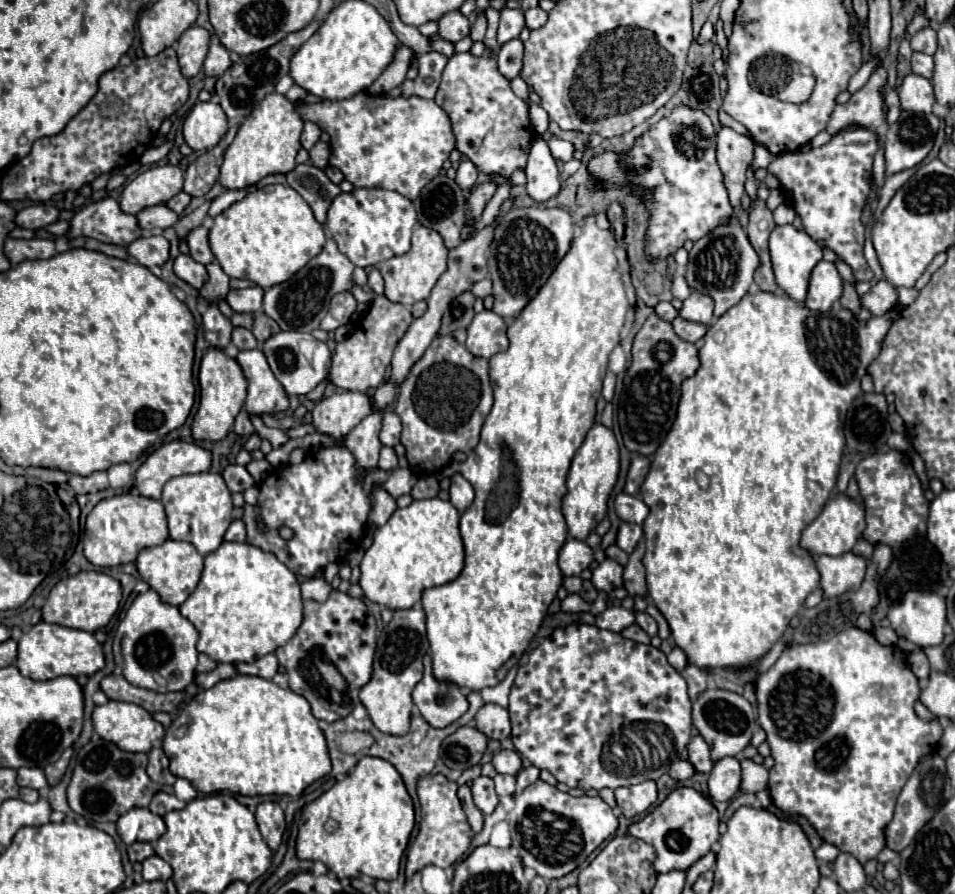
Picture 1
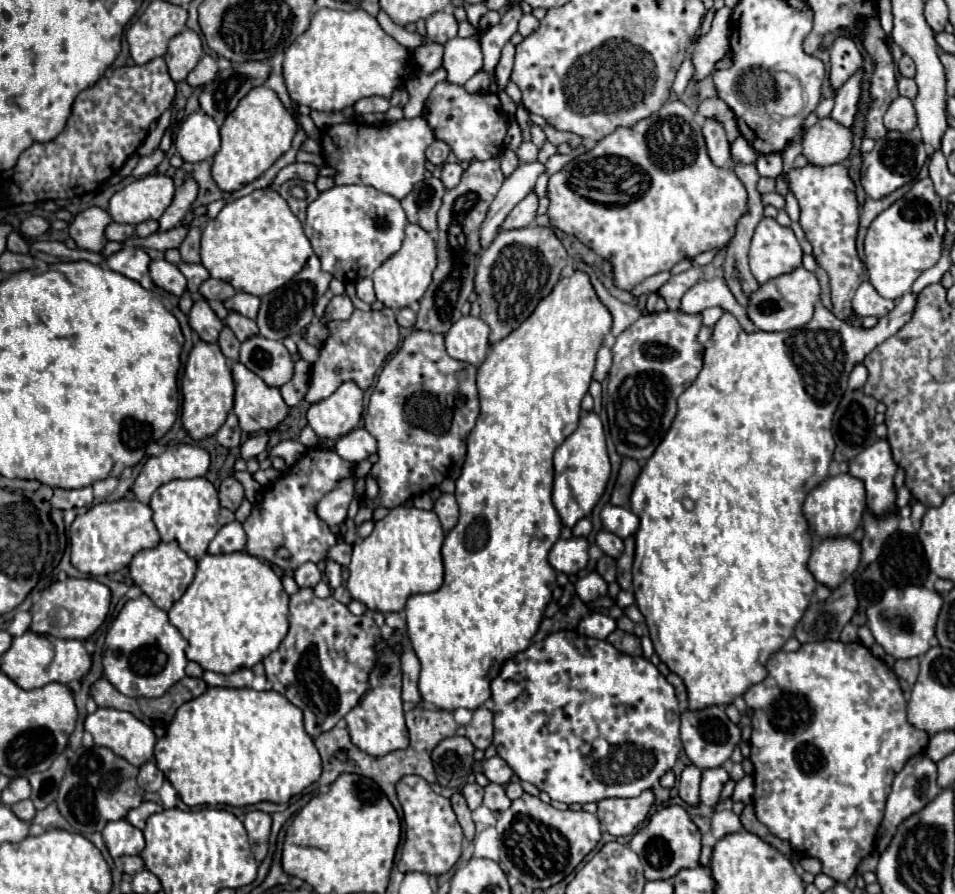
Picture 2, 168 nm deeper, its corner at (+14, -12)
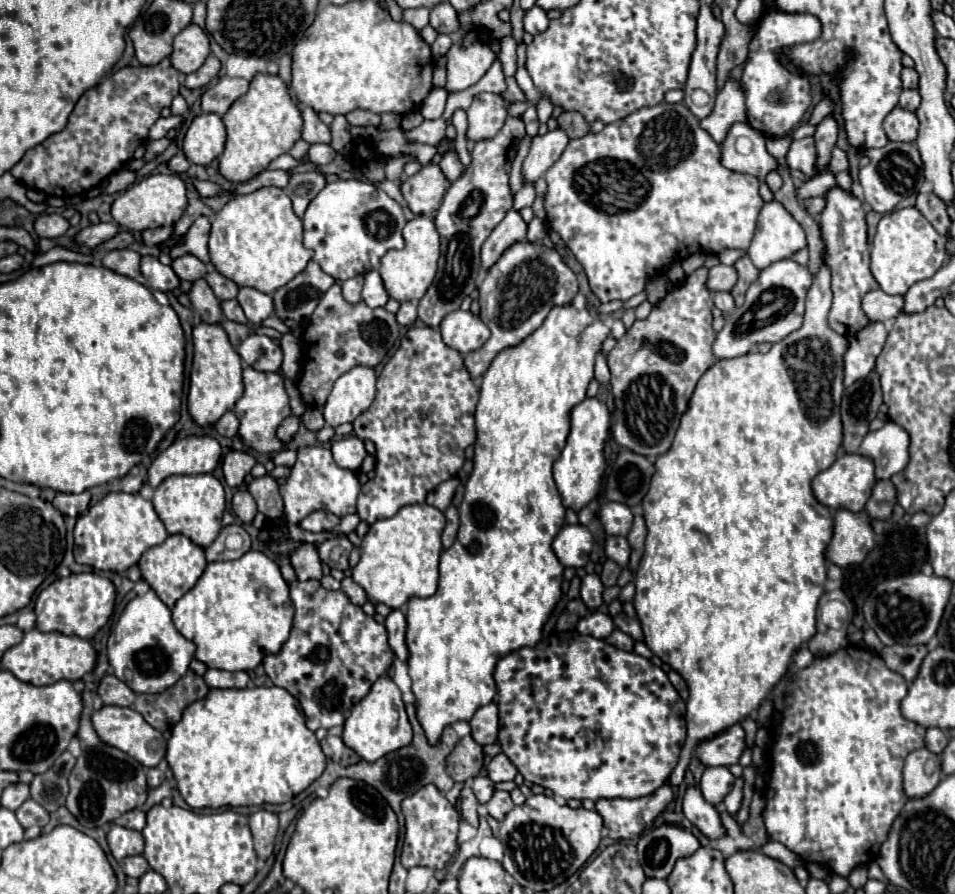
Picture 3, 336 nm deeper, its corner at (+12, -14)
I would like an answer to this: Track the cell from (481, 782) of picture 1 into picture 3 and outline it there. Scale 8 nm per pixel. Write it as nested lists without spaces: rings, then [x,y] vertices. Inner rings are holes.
[[[476,776],[472,780],[472,792],[474,792],[474,796],[478,798],[480,804],[486,804],[492,798],[492,794],[494,794],[494,782],[490,778]]]

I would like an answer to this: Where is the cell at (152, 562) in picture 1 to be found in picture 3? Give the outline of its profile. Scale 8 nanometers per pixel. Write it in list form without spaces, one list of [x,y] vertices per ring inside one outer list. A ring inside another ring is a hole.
[[[174,534],[174,536],[168,536],[162,544],[146,550],[138,562],[138,568],[142,572],[142,578],[156,592],[156,596],[168,608],[174,608],[176,600],[182,598],[202,576],[202,572],[206,568],[206,558],[204,558],[204,550],[200,546],[196,546],[192,540],[188,540],[182,534]]]

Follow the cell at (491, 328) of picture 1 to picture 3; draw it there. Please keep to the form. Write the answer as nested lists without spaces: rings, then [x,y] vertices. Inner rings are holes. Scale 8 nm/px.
[[[464,310],[454,312],[454,316],[446,316],[440,328],[444,344],[458,350],[462,356],[482,348],[490,338],[490,330],[486,328],[486,324],[472,312]]]

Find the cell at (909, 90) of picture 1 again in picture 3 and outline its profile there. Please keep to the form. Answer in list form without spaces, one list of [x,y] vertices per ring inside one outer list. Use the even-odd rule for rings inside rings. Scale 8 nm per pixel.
[[[896,106],[884,120],[884,132],[894,142],[914,142],[918,134],[918,118],[914,112]]]

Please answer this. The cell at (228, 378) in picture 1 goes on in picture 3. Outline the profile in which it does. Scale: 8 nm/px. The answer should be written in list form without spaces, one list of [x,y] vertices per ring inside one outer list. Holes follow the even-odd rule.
[[[198,324],[194,328],[194,360],[190,372],[190,388],[188,388],[188,412],[198,426],[216,424],[228,410],[234,408],[238,398],[244,392],[242,386],[242,366],[240,356],[228,342],[228,336],[222,326],[214,324]]]

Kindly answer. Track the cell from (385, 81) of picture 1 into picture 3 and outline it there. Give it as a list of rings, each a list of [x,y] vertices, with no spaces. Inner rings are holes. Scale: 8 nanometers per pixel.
[[[362,108],[348,112],[346,118],[348,118],[348,122],[350,122],[352,126],[368,126],[368,124],[378,126],[378,124],[380,124],[380,114],[374,114],[374,112],[362,110]]]

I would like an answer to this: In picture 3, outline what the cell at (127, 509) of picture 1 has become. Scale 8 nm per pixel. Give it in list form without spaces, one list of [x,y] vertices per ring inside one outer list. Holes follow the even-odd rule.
[[[110,492],[98,504],[90,506],[90,510],[86,512],[86,516],[82,514],[78,518],[76,528],[74,528],[74,558],[76,558],[78,564],[92,566],[94,570],[110,570],[110,572],[122,574],[124,570],[128,570],[130,566],[134,566],[148,548],[162,544],[166,540],[166,536],[168,536],[166,528],[160,522],[158,514],[154,512],[150,500],[144,500],[140,494]]]

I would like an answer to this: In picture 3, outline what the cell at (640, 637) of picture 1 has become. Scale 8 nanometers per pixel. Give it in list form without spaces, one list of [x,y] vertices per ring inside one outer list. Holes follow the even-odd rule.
[[[614,630],[608,638],[606,638],[606,642],[608,644],[612,644],[612,646],[616,646],[616,648],[622,648],[622,650],[626,650],[626,652],[632,652],[634,650],[634,640],[630,638],[630,636],[626,636],[622,630]]]

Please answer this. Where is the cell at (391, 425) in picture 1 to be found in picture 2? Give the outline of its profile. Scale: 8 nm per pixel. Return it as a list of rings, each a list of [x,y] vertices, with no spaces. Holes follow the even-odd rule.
[[[356,428],[348,432],[344,438],[338,438],[334,450],[336,454],[340,454],[340,458],[358,464],[360,460],[366,460],[370,454],[376,452],[376,438],[368,430]]]

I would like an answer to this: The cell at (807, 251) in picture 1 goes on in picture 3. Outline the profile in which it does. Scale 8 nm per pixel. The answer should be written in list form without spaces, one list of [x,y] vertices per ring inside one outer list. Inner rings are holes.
[[[768,202],[758,216],[756,234],[748,254],[758,270],[768,268],[778,260],[790,258],[794,252],[806,248],[806,234],[802,226],[784,210],[780,202]]]

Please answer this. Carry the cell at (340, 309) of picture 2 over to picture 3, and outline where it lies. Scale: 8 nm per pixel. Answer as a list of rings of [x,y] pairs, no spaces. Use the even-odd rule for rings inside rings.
[[[356,276],[356,278],[350,278],[346,282],[342,282],[342,296],[348,304],[358,304],[362,300],[360,292],[362,292],[362,276]]]

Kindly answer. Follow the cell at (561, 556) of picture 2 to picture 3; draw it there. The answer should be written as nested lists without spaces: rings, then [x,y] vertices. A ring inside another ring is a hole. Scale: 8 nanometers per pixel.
[[[566,524],[552,542],[552,550],[558,560],[570,568],[582,568],[590,560],[590,552],[594,548],[594,536],[586,526]]]

